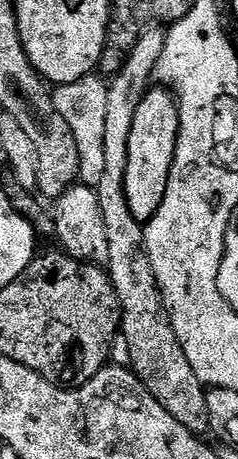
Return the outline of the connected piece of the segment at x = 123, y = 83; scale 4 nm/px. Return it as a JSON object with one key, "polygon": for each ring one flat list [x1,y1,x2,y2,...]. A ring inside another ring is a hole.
{"polygon":[[162,26,147,28,123,62,122,69,110,80,105,116,105,169,101,183,94,189,97,201,101,201,101,214,105,216,105,234,109,237,109,257,105,267,110,274,111,284,117,289,119,308,123,310,121,337,129,345,130,370,181,425,195,434,203,435,210,430,205,384,197,377,197,373,193,373,193,365,189,365,189,357,185,357,173,333,163,306,159,283,155,280,143,246,144,224,138,223,133,217,129,198,129,133,133,133,137,105,141,105,152,86,154,66,165,43]]}

